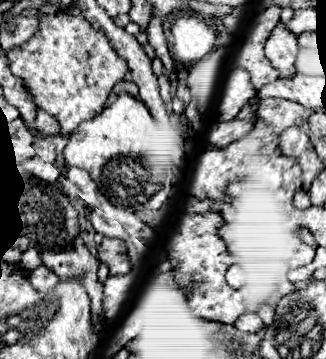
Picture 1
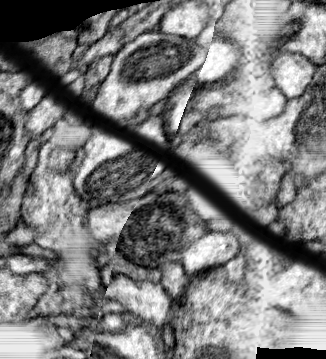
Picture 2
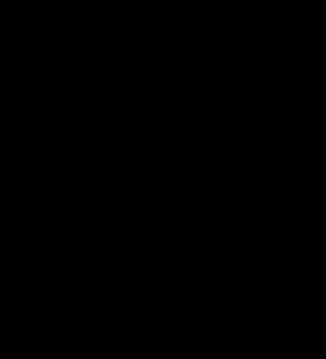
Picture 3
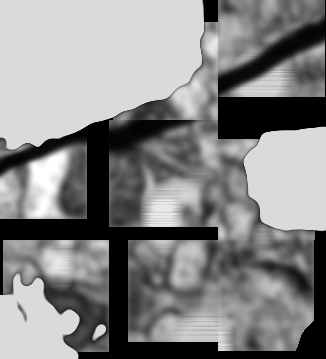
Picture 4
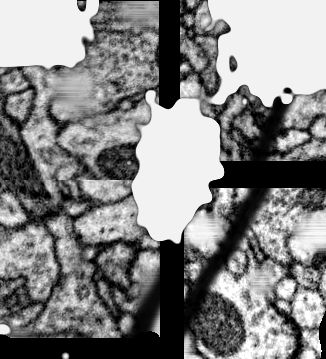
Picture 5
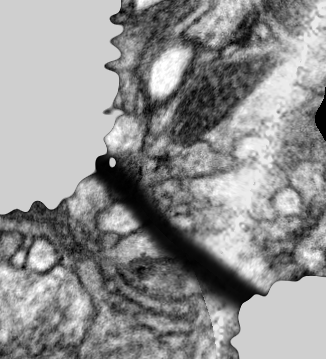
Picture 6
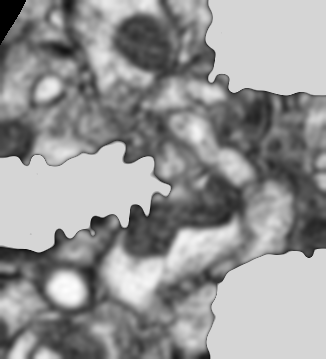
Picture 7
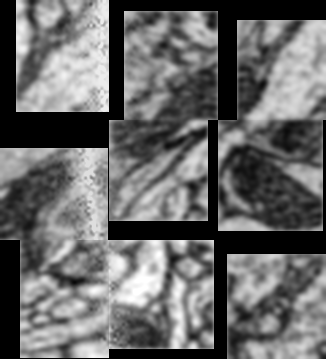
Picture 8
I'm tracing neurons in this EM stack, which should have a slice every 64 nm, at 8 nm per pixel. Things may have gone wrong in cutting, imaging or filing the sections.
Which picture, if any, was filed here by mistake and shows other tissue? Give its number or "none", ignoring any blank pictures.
8

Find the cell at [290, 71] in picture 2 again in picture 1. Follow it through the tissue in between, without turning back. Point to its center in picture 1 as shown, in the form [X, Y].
[312, 91]

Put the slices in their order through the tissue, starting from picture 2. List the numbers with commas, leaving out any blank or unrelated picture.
2, 7, 6, 5, 4, 1

